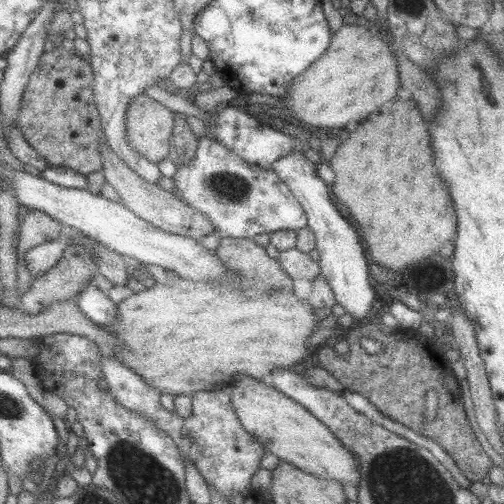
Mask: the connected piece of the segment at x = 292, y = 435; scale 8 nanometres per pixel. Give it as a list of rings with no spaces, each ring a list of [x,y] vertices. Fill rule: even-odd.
[[[250,376],[227,379],[225,388],[230,393],[232,406],[242,426],[266,451],[323,479],[336,479],[341,484],[359,485],[360,471],[353,454],[334,436],[334,433],[299,402],[288,398],[262,380]]]

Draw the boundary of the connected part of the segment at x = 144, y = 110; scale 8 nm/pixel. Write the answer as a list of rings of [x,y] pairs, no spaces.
[[[139,94],[132,99],[127,108],[128,140],[131,141],[136,152],[156,164],[169,155],[174,127],[175,116],[168,107],[159,102],[159,98],[153,99],[150,96]]]

